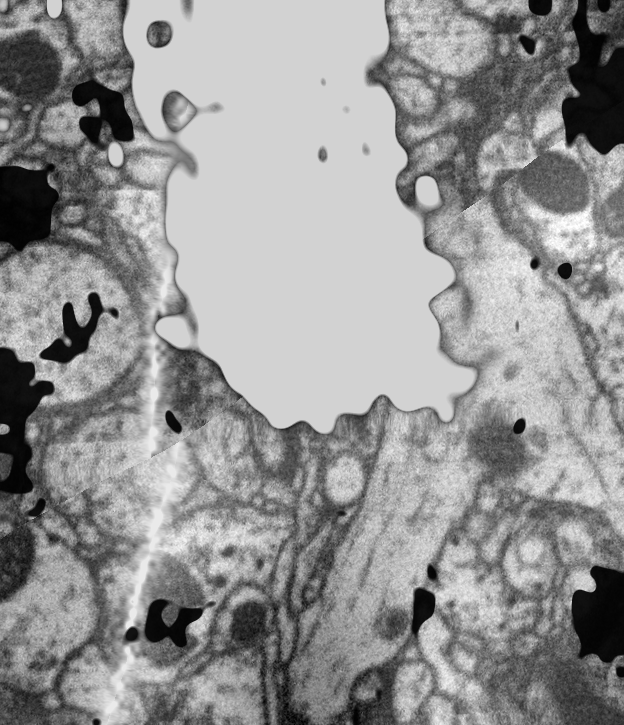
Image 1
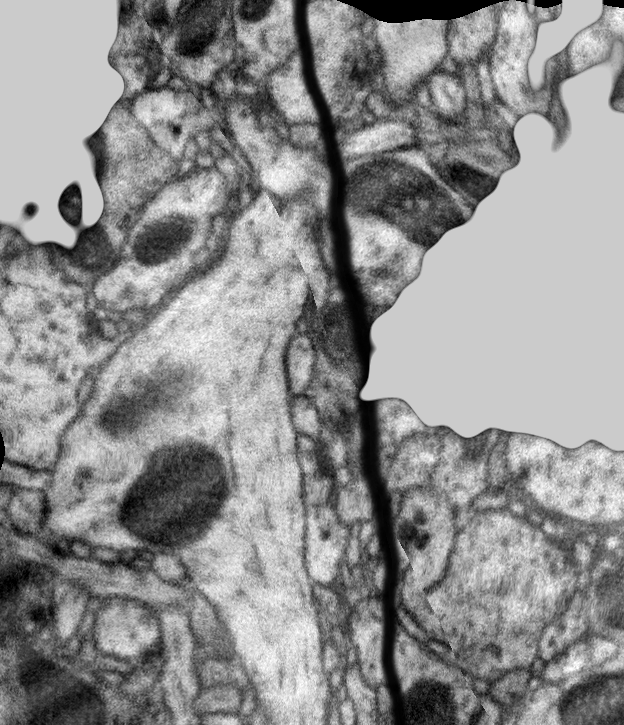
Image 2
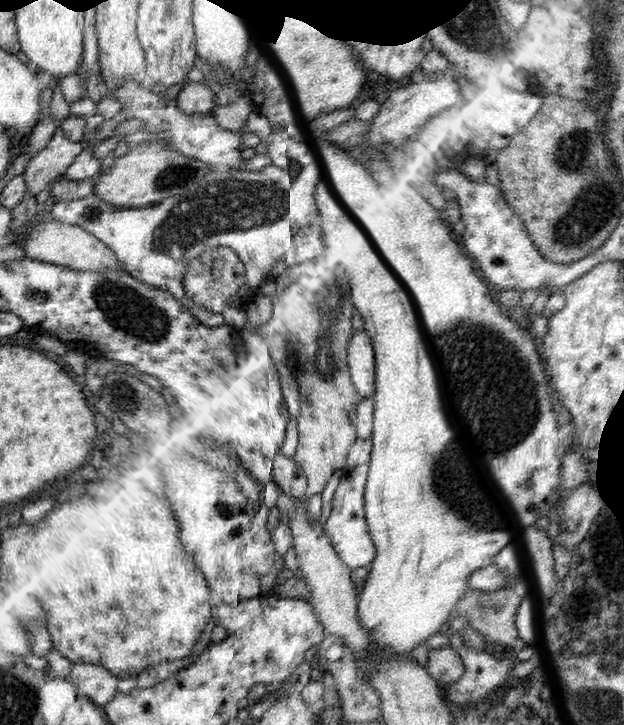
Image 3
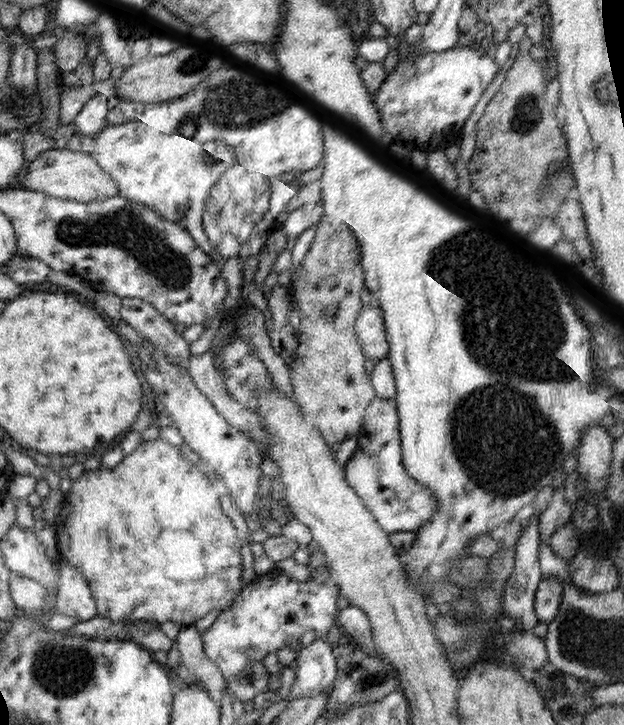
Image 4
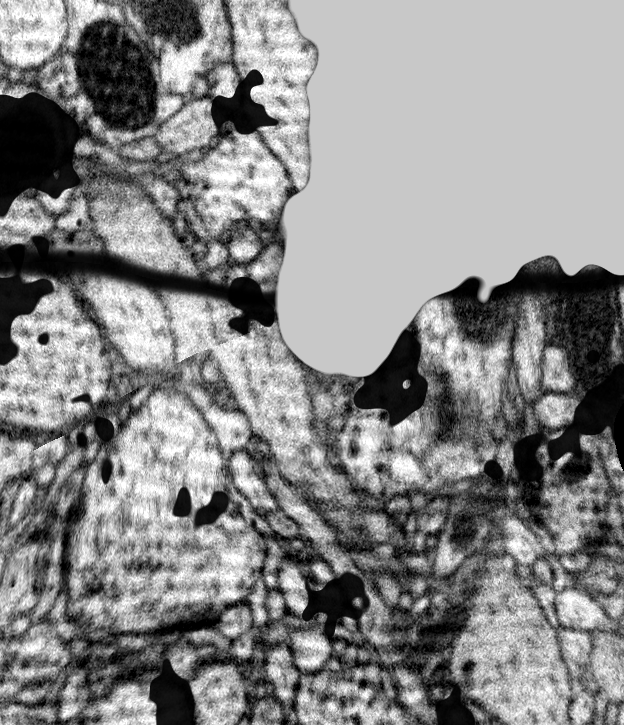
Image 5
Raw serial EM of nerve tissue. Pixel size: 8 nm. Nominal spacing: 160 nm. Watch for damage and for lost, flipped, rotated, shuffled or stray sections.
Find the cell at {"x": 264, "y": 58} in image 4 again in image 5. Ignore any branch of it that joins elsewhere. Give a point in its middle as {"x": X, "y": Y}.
{"x": 224, "y": 83}

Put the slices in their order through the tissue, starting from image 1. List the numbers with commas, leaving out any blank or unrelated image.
1, 2, 3, 4, 5

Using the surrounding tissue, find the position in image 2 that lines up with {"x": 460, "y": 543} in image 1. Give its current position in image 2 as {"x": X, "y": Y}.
{"x": 204, "y": 597}

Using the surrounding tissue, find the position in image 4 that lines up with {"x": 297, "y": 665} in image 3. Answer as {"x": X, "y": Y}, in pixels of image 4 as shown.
{"x": 325, "y": 628}

